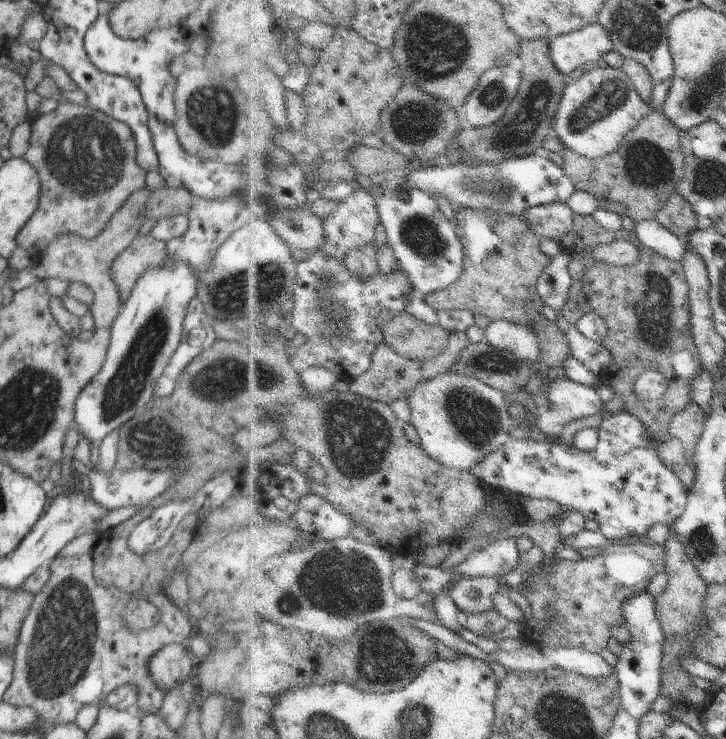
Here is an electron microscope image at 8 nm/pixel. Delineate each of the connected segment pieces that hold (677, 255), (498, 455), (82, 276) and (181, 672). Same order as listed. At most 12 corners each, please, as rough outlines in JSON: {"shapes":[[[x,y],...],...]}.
{"shapes":[[[657,218],[640,220],[636,233],[656,252],[675,261],[688,256],[686,241]],[[627,410],[593,451],[512,439],[470,474],[550,498],[614,542],[647,539],[690,491]],[[133,192],[92,240],[58,236],[38,279],[90,287],[89,311],[110,329],[123,306],[114,258],[138,235],[152,192]],[[170,643],[150,656],[148,672],[168,694],[191,677],[186,643]]]}

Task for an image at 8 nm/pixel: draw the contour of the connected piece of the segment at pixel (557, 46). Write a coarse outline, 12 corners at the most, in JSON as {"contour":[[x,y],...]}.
{"contour":[[600,22],[552,41],[566,75],[614,51]]}

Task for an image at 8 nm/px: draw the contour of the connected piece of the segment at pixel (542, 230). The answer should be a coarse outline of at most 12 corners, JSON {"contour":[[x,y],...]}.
{"contour":[[569,202],[530,208],[522,218],[539,235],[563,244],[574,230]]}

